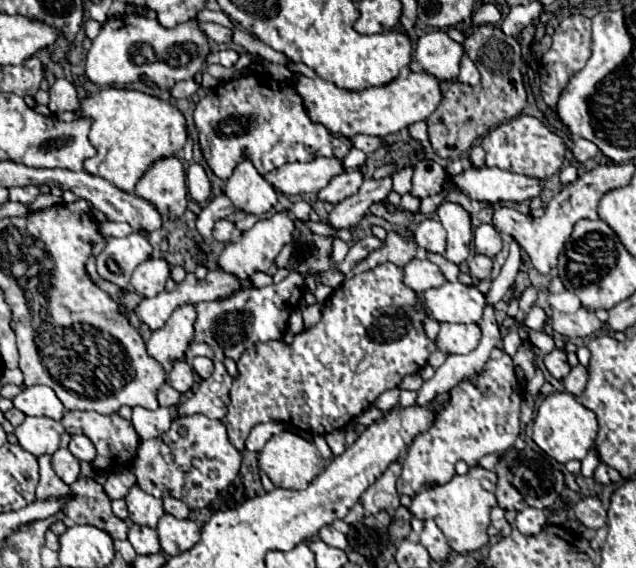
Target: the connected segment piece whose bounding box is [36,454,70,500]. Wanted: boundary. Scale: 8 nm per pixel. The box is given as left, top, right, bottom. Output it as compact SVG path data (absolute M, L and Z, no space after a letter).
M48 454L40 456L38 464L40 464L40 484L36 488L38 498L48 500L48 498L58 498L58 496L64 496L70 492L70 488L52 470L52 456L48 456Z

